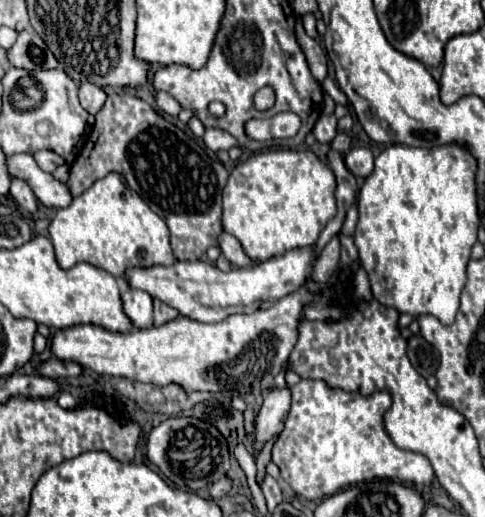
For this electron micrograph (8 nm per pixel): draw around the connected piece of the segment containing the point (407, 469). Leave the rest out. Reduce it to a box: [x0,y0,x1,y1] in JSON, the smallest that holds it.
[273,380,433,500]

